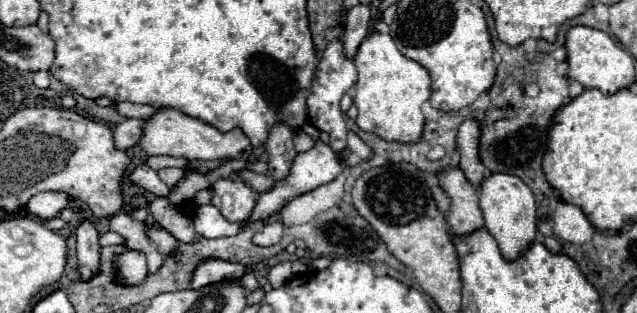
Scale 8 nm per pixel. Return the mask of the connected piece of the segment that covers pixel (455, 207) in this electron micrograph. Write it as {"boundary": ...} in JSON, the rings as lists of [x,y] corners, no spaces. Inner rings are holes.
{"boundary":[[[460,168],[438,172],[442,190],[450,196],[452,206],[446,216],[450,224],[450,232],[454,236],[468,236],[476,230],[484,228],[482,210],[478,206],[478,192],[474,186],[464,178]]]}

